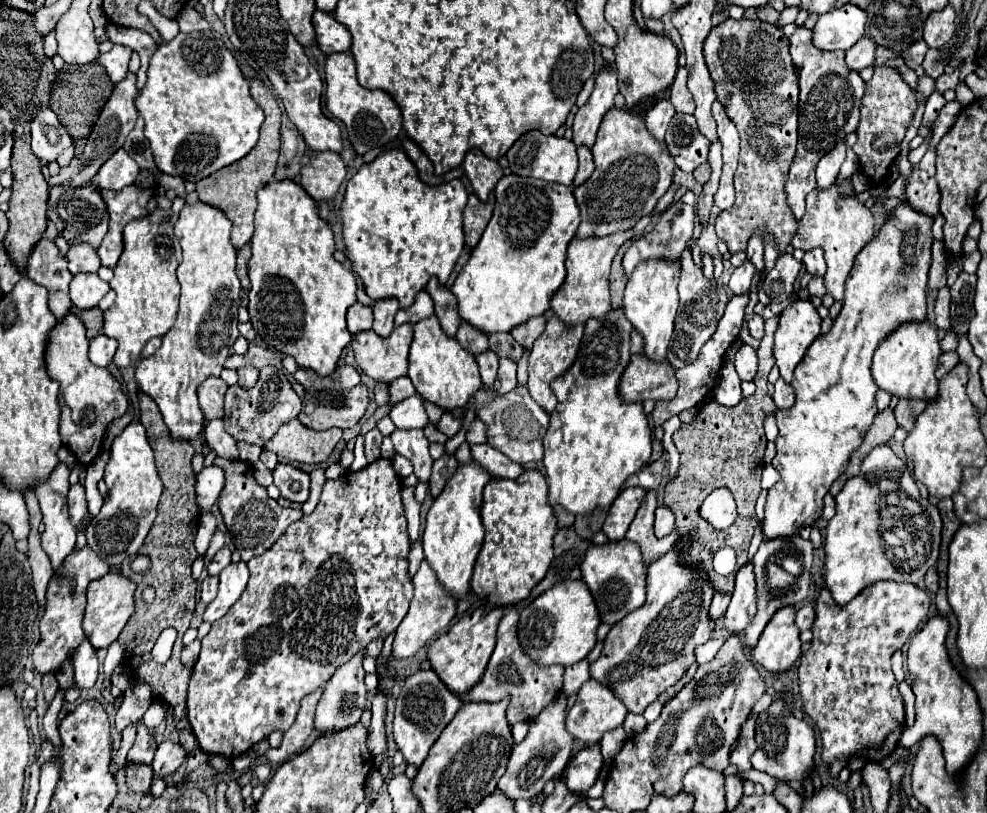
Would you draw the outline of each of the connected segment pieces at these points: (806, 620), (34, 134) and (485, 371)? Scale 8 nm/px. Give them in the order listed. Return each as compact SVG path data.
M805 604L805 606L801 606L801 608L797 610L795 624L797 624L797 628L799 628L799 630L807 630L807 628L811 628L813 620L815 620L815 610L813 610L813 604Z
M51 108L35 110L31 118L31 150L41 162L53 162L65 148L71 146L71 142L73 138Z
M487 352L487 354L479 354L477 358L477 364L479 364L479 372L481 372L481 378L483 378L483 386L491 386L497 378L497 366L499 366L499 358L495 352Z

